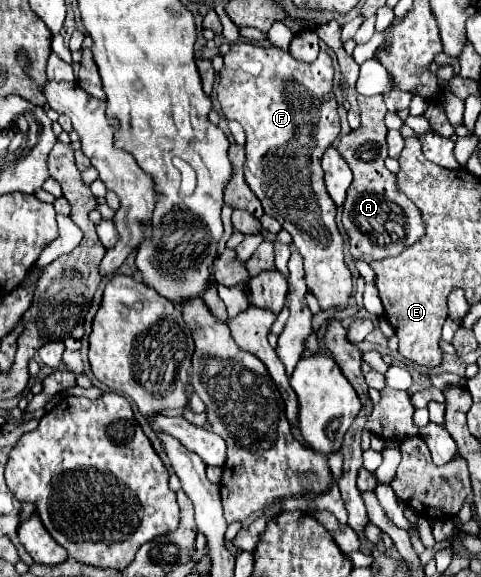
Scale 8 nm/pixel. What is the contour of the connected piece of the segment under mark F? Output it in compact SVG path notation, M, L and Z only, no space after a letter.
M233 43L223 57L225 67L219 73L217 99L227 121L237 121L247 135L245 181L263 203L267 215L277 219L291 233L293 245L303 257L307 289L317 297L321 311L343 307L353 293L351 271L343 263L343 237L335 225L335 203L323 183L321 157L339 135L337 99L333 95L333 65L327 51L321 51L313 63L299 63L279 47L261 47L253 43Z

